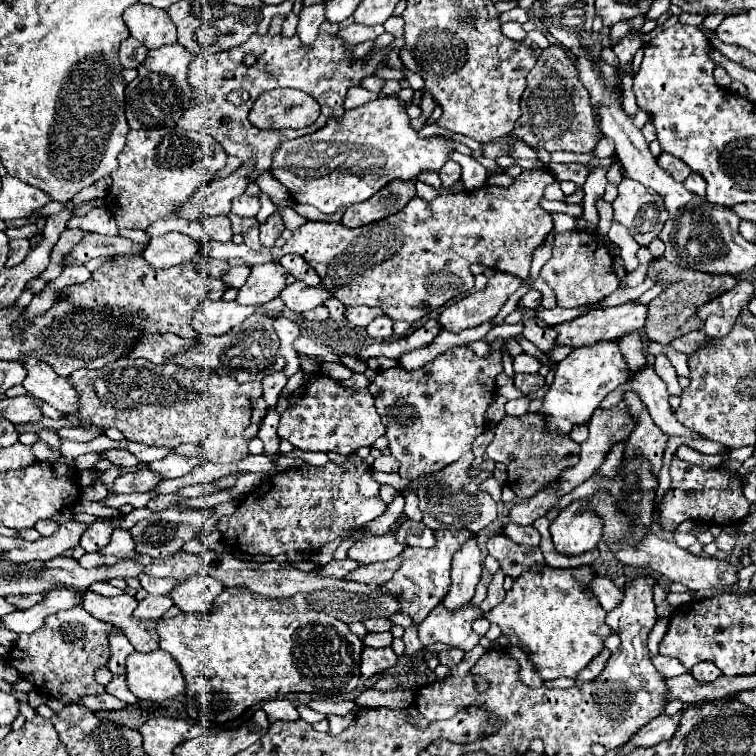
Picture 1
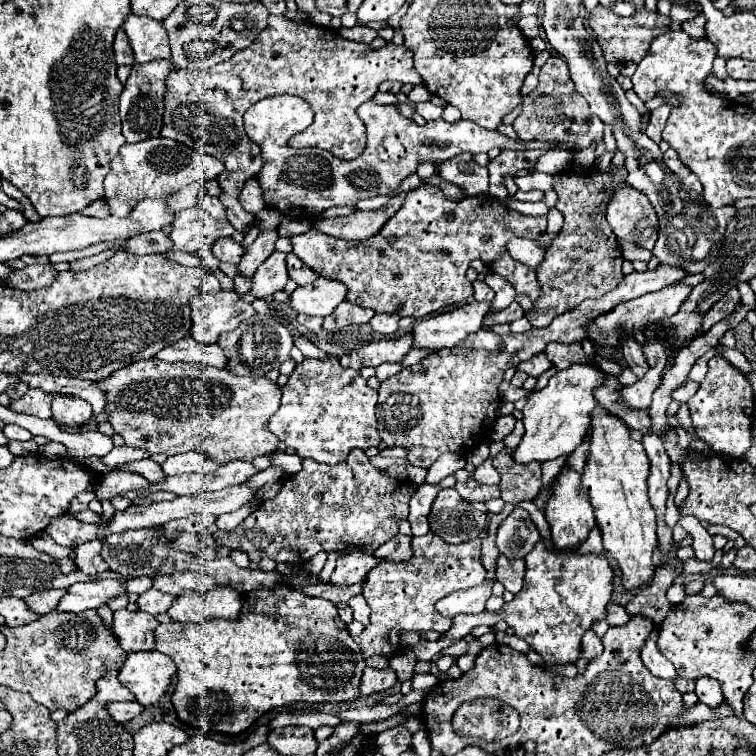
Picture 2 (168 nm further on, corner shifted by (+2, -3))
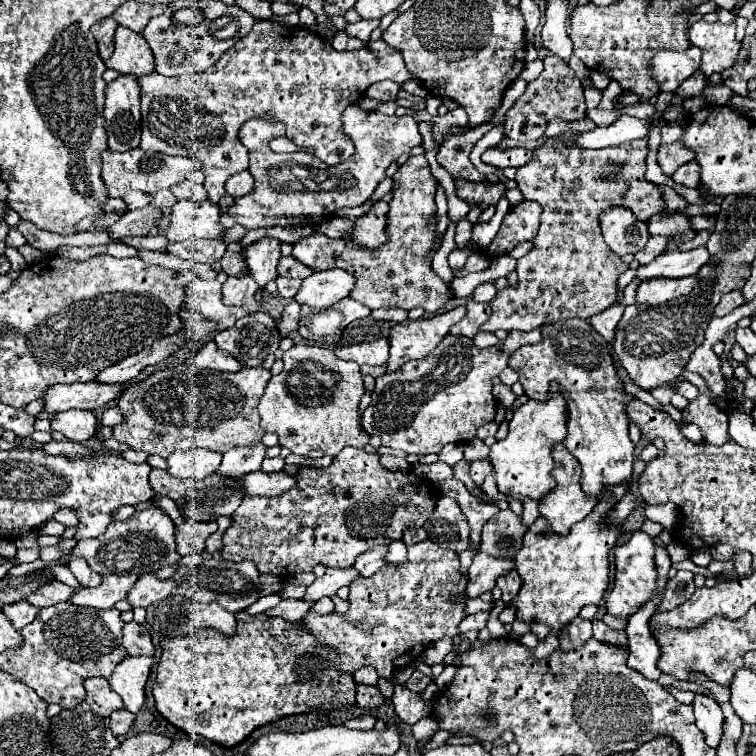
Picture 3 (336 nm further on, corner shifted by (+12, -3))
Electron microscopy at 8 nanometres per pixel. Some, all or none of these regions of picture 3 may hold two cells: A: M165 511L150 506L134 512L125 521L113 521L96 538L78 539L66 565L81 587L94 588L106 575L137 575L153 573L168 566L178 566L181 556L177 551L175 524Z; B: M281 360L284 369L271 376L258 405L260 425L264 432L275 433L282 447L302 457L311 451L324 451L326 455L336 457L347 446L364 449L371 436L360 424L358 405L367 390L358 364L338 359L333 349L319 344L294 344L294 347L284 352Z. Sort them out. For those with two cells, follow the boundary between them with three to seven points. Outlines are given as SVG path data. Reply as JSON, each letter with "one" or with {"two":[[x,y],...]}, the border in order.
{"A":{"two":[[71,556],[79,555],[94,571],[103,575]]},"B":"one"}

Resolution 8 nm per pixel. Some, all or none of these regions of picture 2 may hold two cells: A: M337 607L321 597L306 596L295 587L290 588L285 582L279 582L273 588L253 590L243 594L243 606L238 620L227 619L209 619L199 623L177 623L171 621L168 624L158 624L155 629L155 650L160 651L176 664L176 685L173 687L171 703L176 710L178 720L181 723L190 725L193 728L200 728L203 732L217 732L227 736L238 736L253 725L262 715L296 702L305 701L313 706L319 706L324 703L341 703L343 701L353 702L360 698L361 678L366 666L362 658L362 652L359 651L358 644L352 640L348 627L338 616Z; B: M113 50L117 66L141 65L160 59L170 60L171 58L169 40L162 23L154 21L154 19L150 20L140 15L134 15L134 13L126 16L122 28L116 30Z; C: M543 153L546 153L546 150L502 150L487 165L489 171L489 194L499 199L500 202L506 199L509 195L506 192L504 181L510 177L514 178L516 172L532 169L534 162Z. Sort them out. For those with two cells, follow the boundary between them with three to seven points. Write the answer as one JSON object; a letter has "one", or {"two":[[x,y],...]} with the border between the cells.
{"A":"one","B":{"two":[[121,29],[127,36],[135,64]]},"C":"one"}

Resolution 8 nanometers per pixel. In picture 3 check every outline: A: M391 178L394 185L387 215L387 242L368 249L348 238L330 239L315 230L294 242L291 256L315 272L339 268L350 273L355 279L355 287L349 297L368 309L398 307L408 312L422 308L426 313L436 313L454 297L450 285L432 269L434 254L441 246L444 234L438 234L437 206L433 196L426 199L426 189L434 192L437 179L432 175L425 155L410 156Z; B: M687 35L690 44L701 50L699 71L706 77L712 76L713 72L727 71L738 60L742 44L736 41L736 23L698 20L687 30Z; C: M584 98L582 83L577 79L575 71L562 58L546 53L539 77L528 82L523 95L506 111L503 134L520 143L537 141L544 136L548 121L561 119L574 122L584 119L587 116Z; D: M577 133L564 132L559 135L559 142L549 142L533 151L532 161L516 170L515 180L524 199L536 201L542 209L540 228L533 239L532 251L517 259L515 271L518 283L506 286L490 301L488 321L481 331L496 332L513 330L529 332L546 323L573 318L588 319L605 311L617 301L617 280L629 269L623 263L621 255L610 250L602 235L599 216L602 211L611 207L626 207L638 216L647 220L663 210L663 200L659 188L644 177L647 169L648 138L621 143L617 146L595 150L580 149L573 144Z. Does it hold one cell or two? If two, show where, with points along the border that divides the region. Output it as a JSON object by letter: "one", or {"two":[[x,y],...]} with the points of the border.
{"A":"one","B":"one","C":"one","D":"one"}

